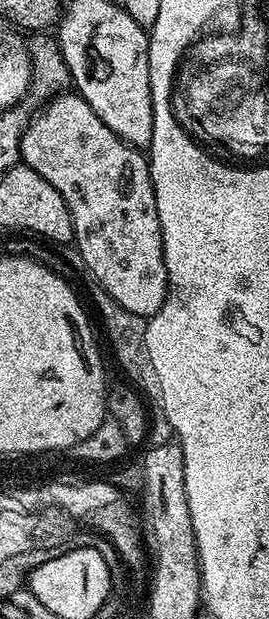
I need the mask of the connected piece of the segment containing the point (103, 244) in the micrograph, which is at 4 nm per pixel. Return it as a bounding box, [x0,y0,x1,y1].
[19,91,167,319]

